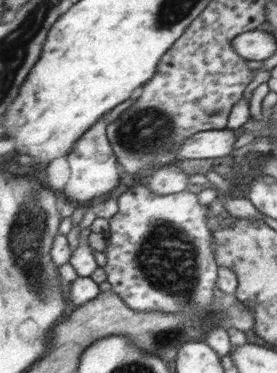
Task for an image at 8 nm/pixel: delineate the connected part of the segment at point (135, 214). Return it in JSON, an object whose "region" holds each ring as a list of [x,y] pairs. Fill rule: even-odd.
{"region":[[[135,185],[117,198],[117,213],[109,218],[109,231],[104,232],[108,246],[103,251],[106,264],[102,266],[113,290],[136,312],[175,312],[191,314],[207,310],[214,298],[219,267],[215,261],[212,230],[207,224],[207,206],[200,204],[197,193],[189,190],[157,195],[146,185]]]}

